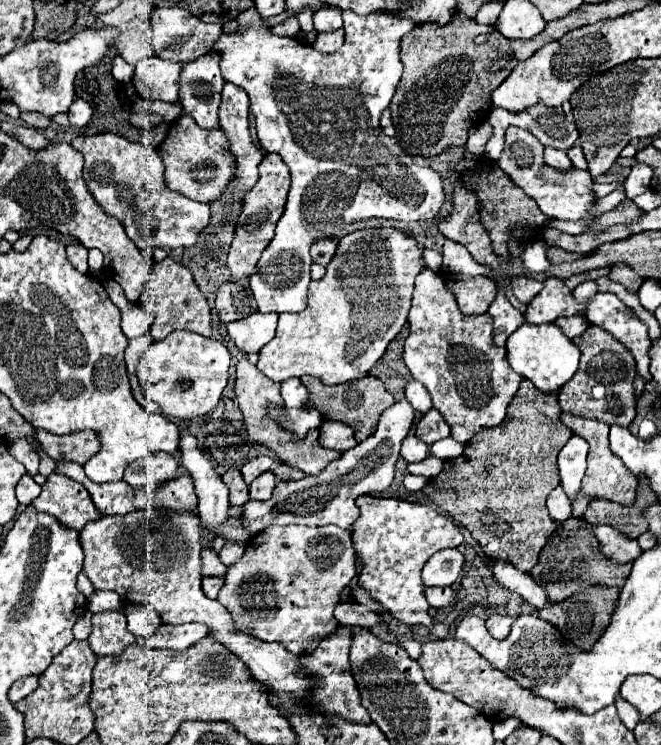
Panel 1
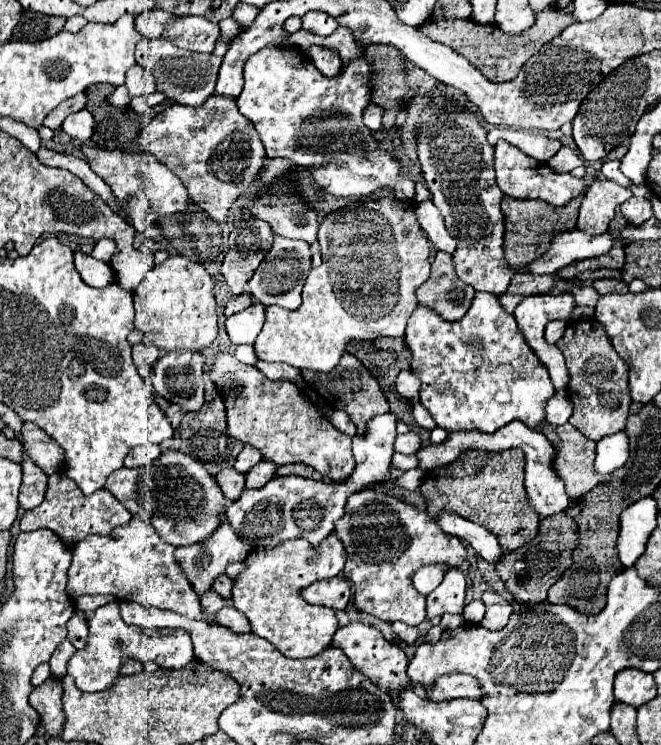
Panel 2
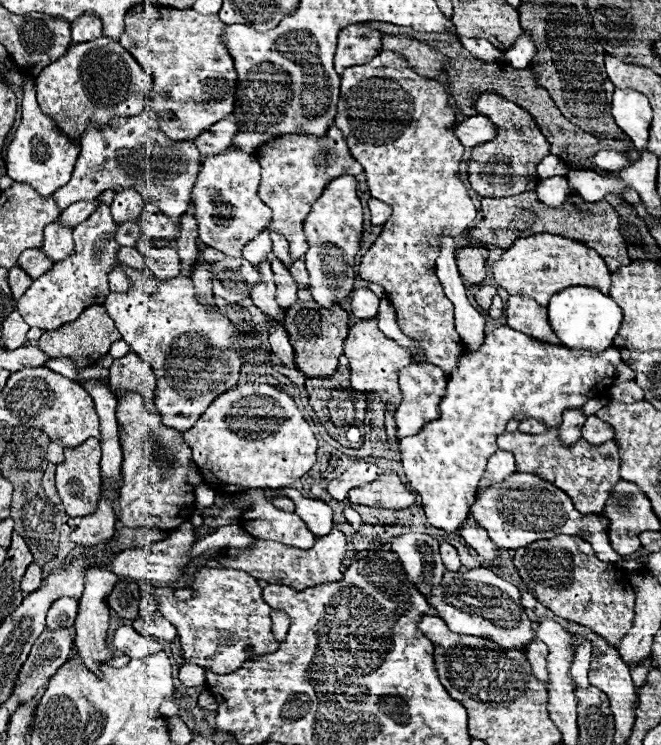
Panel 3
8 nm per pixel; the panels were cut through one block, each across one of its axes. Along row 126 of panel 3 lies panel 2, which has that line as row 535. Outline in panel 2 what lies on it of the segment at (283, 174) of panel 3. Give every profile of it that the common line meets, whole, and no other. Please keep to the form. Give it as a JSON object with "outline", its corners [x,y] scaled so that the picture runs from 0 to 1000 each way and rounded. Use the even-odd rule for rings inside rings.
{"outline":[[[502,714],[481,733],[472,733],[460,722],[433,725],[418,733],[390,733],[378,738],[369,754],[372,762],[357,773],[351,787],[351,803],[357,819],[369,821],[378,832],[381,848],[415,864],[436,883],[472,883],[484,878],[502,862],[511,832],[505,819],[466,811],[454,795],[469,781],[505,776],[517,768],[523,741],[514,722]]]}

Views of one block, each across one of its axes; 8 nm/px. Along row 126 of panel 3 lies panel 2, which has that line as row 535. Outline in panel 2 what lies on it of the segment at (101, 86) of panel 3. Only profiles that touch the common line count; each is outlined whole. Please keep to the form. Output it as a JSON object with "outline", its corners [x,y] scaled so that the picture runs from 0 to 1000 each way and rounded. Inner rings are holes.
{"outline":[[[76,636],[67,674],[57,682],[48,682],[48,685],[36,687],[36,693],[30,698],[30,711],[36,711],[36,714],[57,711],[57,709],[82,711],[100,733],[112,736],[127,719],[133,719],[133,717],[163,717],[175,706],[194,703],[197,695],[200,695],[200,690],[169,663],[163,663],[163,658],[151,655],[148,660],[142,660],[136,666],[127,666],[121,660],[121,655],[115,652],[115,647],[109,647],[106,642],[97,642],[94,636]]]}

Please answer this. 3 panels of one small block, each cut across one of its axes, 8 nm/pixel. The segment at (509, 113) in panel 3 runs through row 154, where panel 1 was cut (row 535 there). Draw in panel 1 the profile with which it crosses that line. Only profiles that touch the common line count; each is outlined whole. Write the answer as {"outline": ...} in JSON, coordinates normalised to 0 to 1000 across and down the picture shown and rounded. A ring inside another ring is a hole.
{"outline":[[[790,510],[781,534],[775,534],[769,545],[769,556],[762,566],[744,577],[729,577],[702,596],[702,609],[696,615],[684,615],[672,620],[672,631],[666,639],[648,647],[638,658],[657,679],[678,687],[696,706],[702,706],[714,722],[729,733],[732,744],[744,752],[762,752],[781,760],[790,768],[802,768],[811,757],[811,749],[820,733],[829,725],[829,717],[841,711],[841,703],[832,698],[826,685],[826,668],[835,655],[847,652],[844,639],[844,607],[862,591],[865,577],[859,577],[847,566],[847,545],[844,526],[841,529],[817,529],[805,513]]]}

